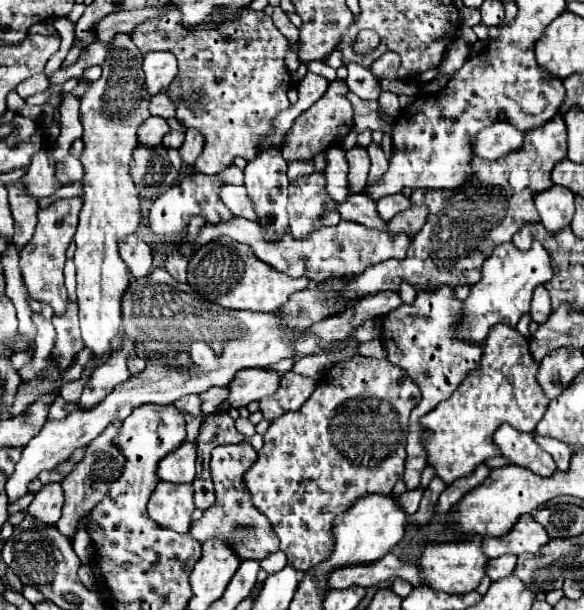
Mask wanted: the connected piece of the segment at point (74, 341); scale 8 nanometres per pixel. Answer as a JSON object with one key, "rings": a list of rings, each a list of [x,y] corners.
{"rings":[[[68,301],[68,309],[62,317],[54,317],[56,327],[56,343],[52,349],[52,359],[56,365],[66,367],[74,363],[74,355],[84,349],[80,329],[78,329],[78,307]]]}

